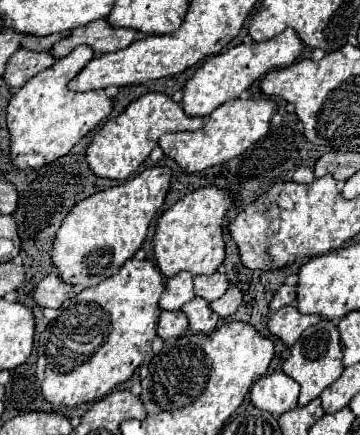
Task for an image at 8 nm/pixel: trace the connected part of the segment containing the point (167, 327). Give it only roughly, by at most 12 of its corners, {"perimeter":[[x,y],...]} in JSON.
{"perimeter":[[161,311],[157,335],[167,341],[189,329],[183,311]]}

